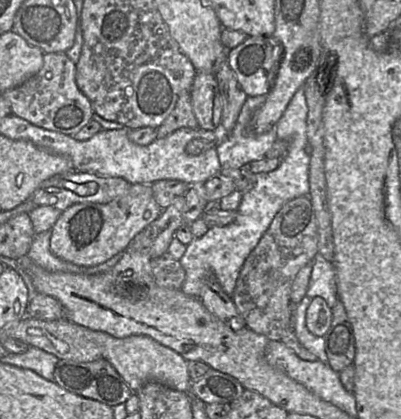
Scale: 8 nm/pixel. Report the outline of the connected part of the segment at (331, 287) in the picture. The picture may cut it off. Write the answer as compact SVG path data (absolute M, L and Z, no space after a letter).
M317 253L313 259L313 269L306 295L310 298L322 297L330 308L337 303L334 264L326 260L320 253Z

